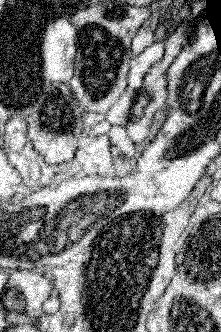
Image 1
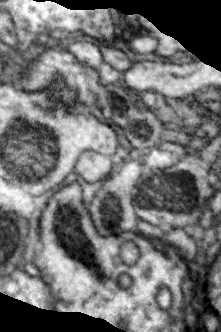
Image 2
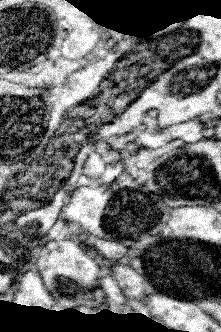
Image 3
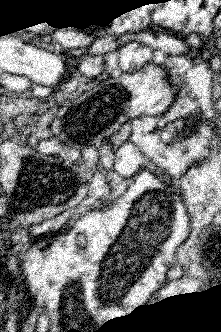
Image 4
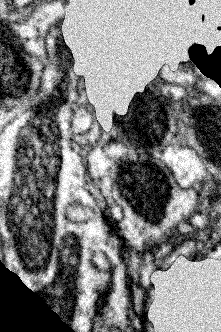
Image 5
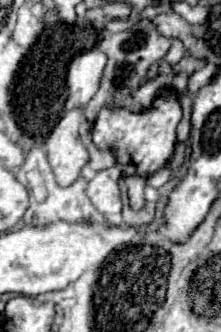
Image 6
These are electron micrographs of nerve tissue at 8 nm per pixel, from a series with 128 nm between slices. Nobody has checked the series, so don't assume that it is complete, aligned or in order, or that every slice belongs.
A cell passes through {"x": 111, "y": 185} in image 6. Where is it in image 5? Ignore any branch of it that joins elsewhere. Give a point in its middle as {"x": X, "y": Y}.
{"x": 81, "y": 120}

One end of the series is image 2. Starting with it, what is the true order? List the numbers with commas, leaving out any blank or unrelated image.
2, 4, 5, 3, 1, 6

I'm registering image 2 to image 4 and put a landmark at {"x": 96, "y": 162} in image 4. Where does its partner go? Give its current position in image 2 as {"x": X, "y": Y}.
{"x": 124, "y": 162}

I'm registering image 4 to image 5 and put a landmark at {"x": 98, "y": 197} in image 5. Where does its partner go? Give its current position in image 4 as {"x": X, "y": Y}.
{"x": 79, "y": 214}

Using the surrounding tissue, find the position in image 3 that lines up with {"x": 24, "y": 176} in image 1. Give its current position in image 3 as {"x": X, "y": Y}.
{"x": 74, "y": 238}

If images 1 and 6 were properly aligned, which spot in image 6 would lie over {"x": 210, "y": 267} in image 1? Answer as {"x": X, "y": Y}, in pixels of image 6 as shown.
{"x": 216, "y": 307}

